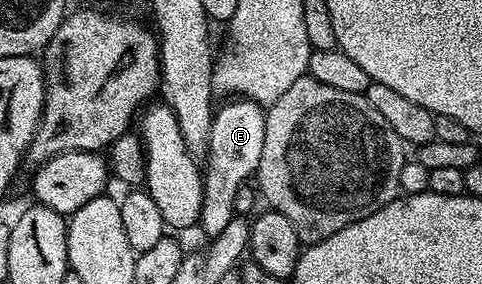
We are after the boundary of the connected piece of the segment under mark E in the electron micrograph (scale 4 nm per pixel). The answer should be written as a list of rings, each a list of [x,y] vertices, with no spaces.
[[[230,98],[225,101],[227,104],[220,103],[213,113],[211,122],[211,137],[208,138],[207,154],[204,159],[204,175],[202,178],[202,209],[198,224],[207,232],[207,237],[213,238],[228,226],[236,218],[234,203],[238,200],[238,191],[242,188],[242,183],[246,179],[253,177],[260,166],[260,153],[264,146],[264,122],[266,113],[263,105],[257,104],[255,100],[245,98]]]

